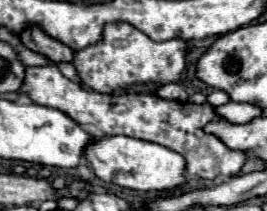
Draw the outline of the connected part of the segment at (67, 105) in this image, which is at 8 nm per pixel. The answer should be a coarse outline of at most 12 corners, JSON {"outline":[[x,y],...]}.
{"outline":[[28,66],[22,90],[108,136],[182,154],[188,176],[236,176],[246,152],[204,132],[210,104],[100,94]]}

